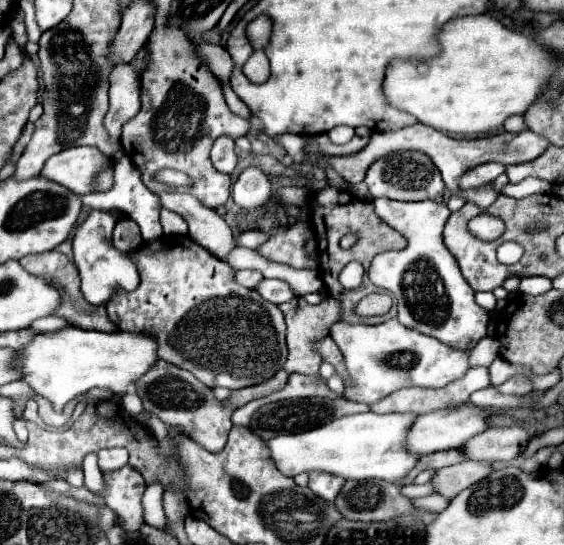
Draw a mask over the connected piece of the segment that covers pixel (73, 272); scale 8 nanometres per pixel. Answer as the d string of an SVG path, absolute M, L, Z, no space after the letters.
M45 251L45 253L37 253L37 255L27 255L23 261L19 261L31 275L43 277L49 285L53 283L55 289L59 289L61 293L61 305L57 307L57 311L53 313L55 317L65 319L67 323L71 323L73 327L81 327L81 329L95 329L95 331L105 331L105 333L113 333L119 331L117 325L113 325L107 317L105 307L93 306L85 301L80 291L80 277L76 266L67 259L67 255L57 253L57 251Z

